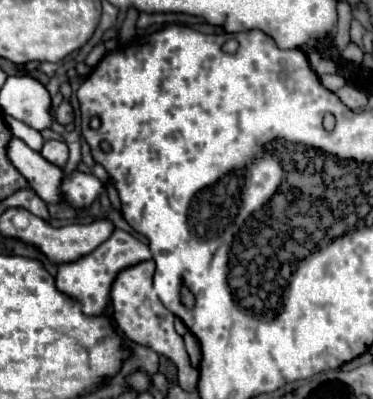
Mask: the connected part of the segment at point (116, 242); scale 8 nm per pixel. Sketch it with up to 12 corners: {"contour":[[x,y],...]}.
{"contour":[[116,230],[88,256],[60,264],[56,286],[88,316],[106,314],[116,276],[152,258]]}

